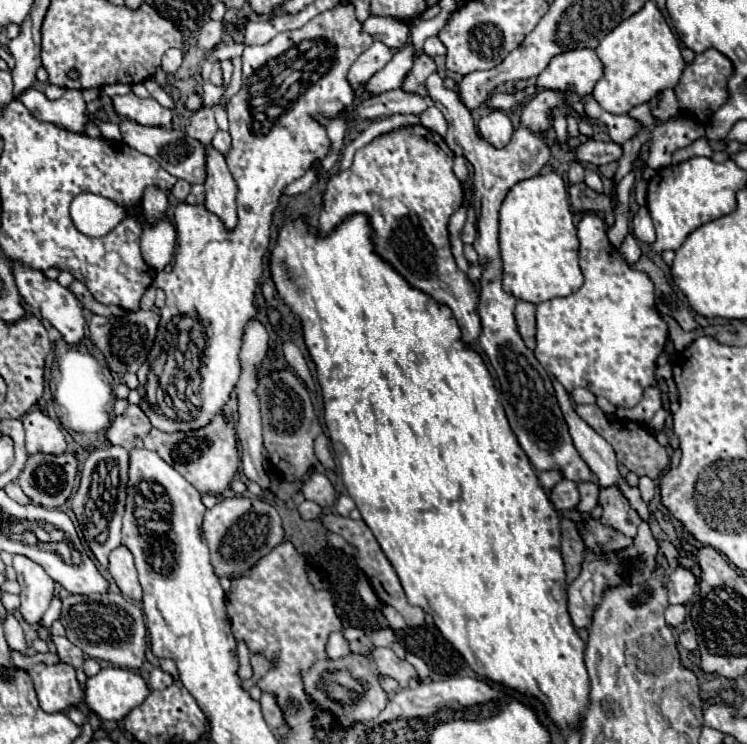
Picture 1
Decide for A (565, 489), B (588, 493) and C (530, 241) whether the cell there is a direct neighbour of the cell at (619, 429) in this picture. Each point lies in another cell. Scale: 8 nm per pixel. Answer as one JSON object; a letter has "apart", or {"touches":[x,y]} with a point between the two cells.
{"A":"apart","B":"apart","C":"apart"}

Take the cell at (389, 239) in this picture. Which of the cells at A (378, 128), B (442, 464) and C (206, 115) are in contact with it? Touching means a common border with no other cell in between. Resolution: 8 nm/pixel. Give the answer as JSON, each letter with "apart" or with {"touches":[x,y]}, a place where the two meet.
{"A":{"touches":[371,141]},"B":{"touches":[398,272]},"C":"apart"}

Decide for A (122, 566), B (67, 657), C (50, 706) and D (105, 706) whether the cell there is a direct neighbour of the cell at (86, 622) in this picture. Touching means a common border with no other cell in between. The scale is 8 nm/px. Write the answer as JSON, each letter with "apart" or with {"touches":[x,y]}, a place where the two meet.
{"A":{"touches":[127,598]},"B":{"touches":[75,645]},"C":"apart","D":{"touches":[123,667]}}

